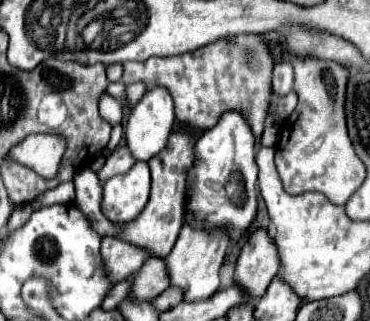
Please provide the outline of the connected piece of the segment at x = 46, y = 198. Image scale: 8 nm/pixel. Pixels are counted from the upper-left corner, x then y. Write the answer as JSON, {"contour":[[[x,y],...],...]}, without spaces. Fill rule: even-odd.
{"contour":[[[65,182],[57,188],[44,192],[30,204],[34,210],[37,210],[53,204],[73,204],[73,200],[75,200],[75,186],[73,182]]]}

